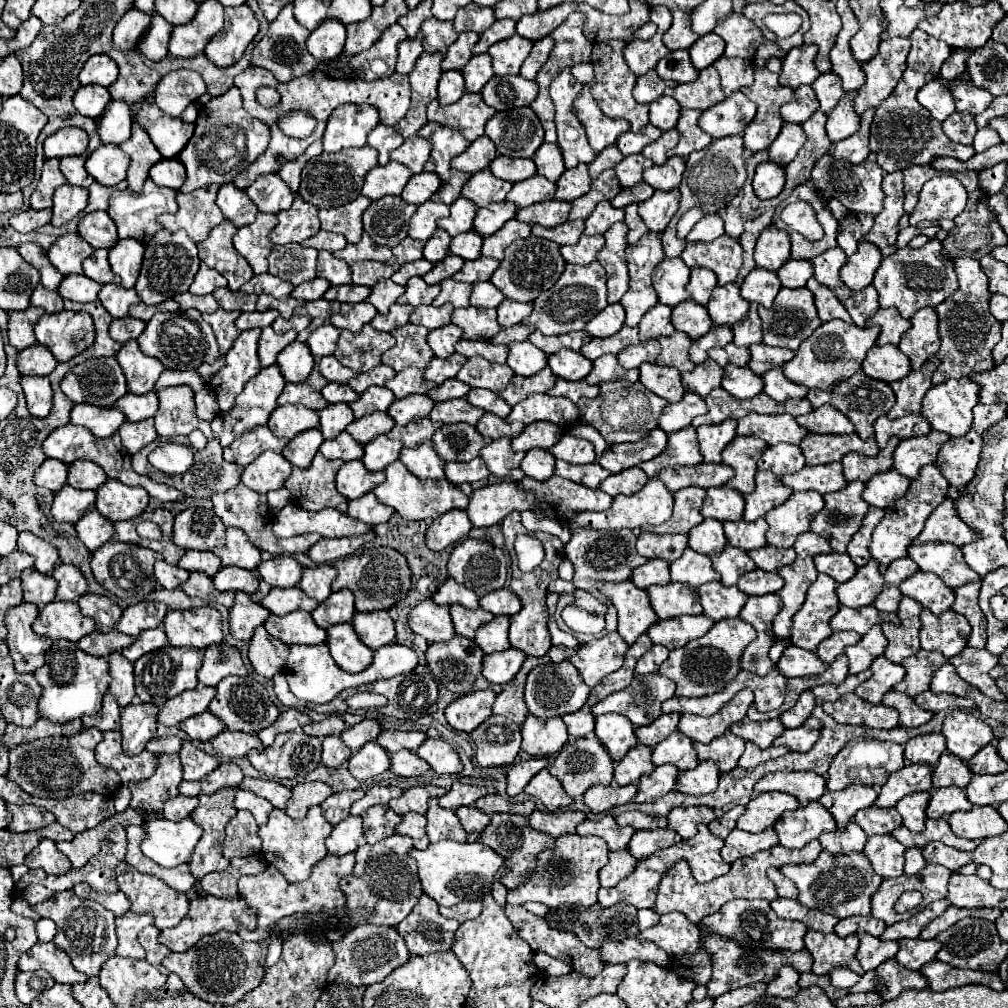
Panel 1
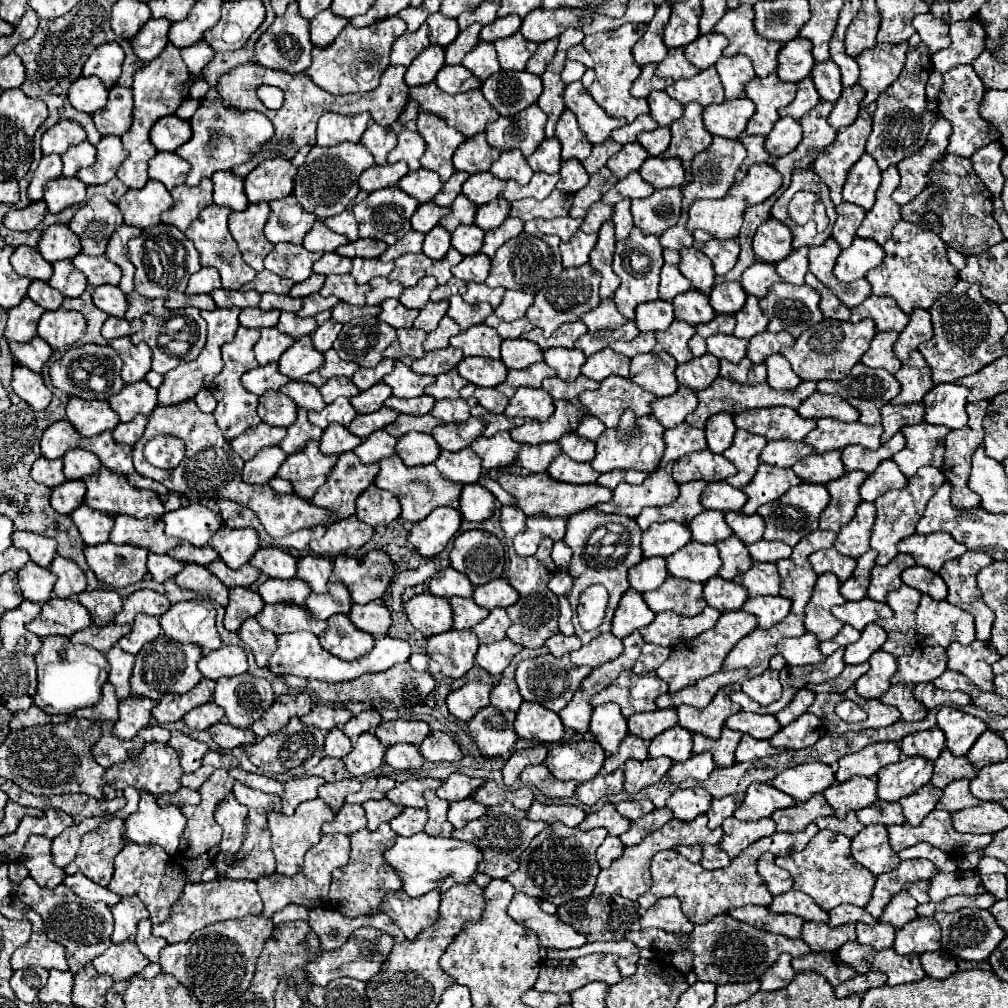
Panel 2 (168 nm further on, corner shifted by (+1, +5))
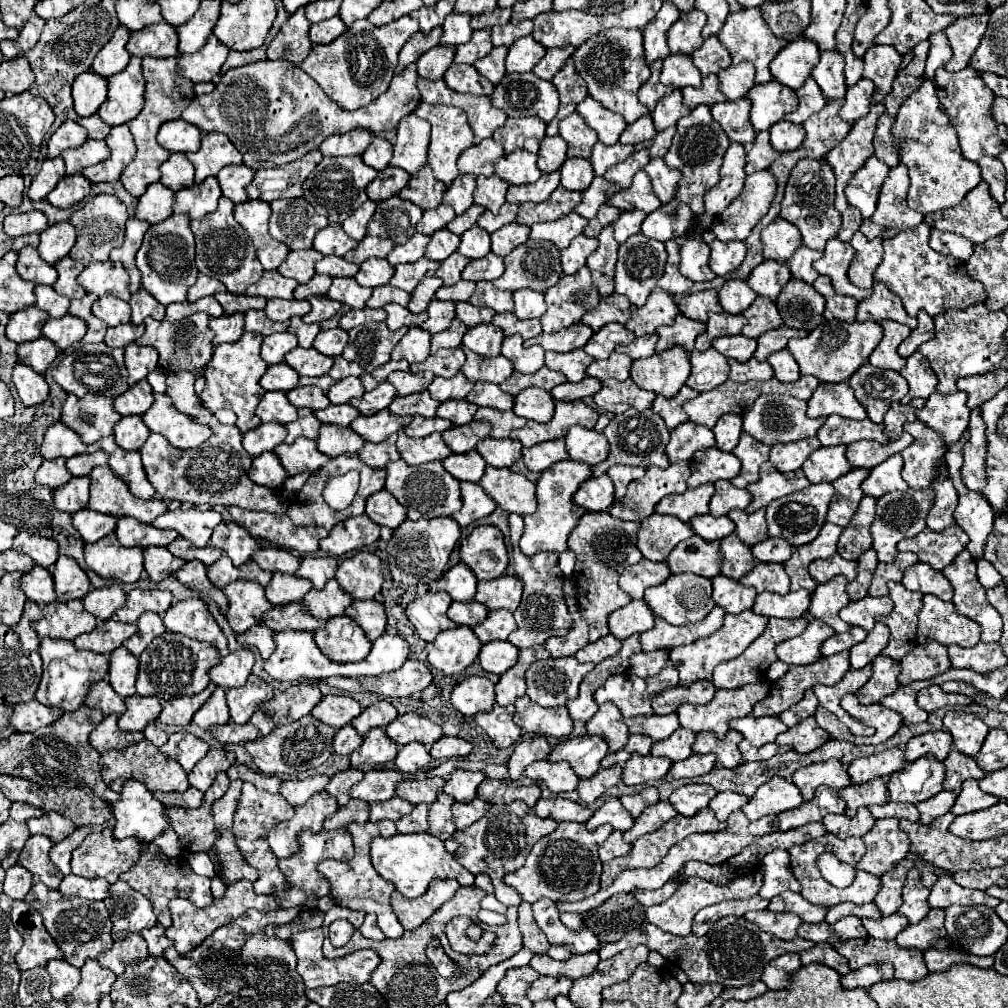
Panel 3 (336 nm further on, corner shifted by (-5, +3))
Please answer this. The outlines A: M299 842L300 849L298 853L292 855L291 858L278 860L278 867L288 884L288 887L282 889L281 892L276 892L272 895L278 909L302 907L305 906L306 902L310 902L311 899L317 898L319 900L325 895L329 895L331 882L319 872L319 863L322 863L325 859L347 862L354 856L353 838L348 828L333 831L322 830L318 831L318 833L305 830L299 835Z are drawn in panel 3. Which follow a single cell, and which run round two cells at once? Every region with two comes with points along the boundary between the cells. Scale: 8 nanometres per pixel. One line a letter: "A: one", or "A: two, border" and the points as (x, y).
A: one

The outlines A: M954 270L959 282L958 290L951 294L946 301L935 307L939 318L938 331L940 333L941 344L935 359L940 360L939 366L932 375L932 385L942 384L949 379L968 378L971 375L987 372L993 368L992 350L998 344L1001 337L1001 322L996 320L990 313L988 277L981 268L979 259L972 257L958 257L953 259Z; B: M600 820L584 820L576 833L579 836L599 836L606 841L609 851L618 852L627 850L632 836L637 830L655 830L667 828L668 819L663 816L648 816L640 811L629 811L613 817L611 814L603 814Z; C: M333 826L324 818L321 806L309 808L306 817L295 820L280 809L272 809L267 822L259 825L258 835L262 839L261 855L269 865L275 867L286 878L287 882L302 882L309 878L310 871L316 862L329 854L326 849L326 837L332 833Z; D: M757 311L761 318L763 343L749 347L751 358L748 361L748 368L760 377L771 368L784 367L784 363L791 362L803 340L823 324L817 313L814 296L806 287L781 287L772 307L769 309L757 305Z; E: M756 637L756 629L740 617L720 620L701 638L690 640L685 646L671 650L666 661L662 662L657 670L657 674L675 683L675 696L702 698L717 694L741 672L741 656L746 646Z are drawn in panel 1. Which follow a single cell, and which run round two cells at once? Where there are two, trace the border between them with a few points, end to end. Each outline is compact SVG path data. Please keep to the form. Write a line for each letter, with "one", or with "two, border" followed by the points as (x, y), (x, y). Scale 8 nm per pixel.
A: one
B: two, border (615, 817), (614, 819), (619, 825), (630, 825), (635, 830)
C: one
D: two, border (763, 343), (788, 347), (794, 351)
E: one

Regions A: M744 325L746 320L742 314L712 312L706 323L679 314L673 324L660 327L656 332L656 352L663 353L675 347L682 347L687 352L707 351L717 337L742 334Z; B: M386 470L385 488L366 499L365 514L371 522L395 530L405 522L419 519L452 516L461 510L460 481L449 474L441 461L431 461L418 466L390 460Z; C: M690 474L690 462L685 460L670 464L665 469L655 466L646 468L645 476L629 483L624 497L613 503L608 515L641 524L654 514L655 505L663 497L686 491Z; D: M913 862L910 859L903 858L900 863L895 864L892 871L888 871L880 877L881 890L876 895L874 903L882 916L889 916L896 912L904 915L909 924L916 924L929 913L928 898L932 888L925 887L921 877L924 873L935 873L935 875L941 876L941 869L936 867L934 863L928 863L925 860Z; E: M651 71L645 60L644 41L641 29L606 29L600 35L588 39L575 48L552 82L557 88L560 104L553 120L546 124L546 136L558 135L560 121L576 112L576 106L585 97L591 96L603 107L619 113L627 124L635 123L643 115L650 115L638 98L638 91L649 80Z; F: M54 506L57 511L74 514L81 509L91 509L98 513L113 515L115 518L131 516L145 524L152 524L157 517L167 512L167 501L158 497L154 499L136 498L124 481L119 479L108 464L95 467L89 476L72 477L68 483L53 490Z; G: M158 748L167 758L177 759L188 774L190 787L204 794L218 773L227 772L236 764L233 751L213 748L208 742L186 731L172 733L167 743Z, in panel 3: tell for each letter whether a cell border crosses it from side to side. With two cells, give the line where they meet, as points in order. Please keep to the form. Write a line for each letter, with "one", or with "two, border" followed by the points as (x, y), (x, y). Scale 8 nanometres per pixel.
A: two, border (706, 323), (704, 330), (694, 340), (694, 349)
B: two, border (384, 489), (404, 508), (406, 518)
C: one
D: two, border (915, 863), (906, 873), (897, 911)
E: two, border (572, 55), (576, 72), (584, 81), (588, 95)
F: two, border (89, 476), (89, 492), (88, 507)
G: two, border (210, 746), (199, 760), (188, 773)

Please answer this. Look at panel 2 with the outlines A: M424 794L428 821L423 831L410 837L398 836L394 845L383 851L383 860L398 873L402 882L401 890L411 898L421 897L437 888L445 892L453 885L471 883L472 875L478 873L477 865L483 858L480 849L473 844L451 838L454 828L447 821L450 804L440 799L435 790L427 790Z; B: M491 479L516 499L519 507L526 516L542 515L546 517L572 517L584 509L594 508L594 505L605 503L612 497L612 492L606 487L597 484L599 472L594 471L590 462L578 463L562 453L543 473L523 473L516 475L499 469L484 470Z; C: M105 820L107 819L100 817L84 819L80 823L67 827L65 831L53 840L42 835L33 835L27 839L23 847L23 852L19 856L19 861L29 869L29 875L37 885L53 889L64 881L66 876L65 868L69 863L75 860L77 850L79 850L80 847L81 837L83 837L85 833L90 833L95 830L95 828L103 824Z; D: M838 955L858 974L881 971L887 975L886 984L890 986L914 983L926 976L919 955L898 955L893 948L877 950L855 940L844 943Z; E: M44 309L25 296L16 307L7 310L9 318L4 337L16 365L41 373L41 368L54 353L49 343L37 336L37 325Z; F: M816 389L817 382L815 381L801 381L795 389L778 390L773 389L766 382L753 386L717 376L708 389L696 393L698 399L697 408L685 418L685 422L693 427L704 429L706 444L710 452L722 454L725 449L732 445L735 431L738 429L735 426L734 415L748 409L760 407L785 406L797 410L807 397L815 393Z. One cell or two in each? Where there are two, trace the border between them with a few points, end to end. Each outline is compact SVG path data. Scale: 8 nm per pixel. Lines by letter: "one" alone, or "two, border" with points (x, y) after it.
A: two, border (422, 831), (432, 835), (450, 837)
B: two, border (545, 472), (556, 480), (563, 482), (595, 482)
C: two, border (52, 840), (50, 845), (51, 860), (54, 864), (64, 869)
D: one
E: two, border (36, 336), (33, 336), (27, 342), (8, 342)
F: two, border (733, 416), (728, 412), (717, 412), (705, 422), (704, 428)

